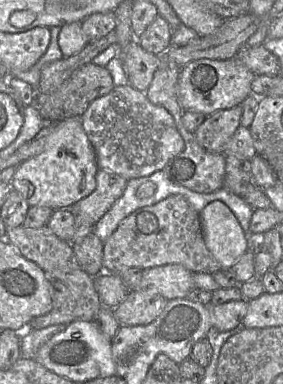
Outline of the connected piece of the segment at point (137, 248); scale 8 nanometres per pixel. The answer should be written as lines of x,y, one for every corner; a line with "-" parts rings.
179,194
132,212
103,244
104,272
118,273
128,268
148,269
167,264
180,264
194,273
214,274
221,270
203,239
200,213

